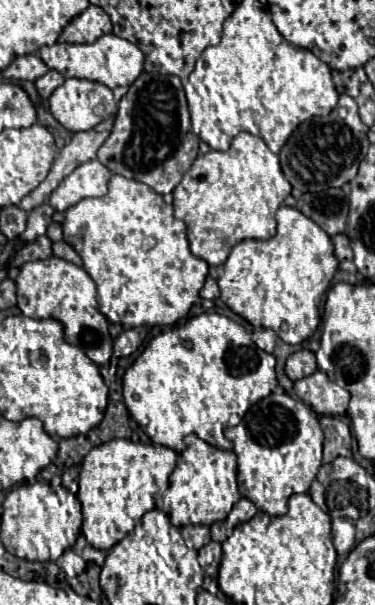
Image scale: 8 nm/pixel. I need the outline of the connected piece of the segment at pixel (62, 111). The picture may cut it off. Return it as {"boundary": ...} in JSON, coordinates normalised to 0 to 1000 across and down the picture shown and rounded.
{"boundary":[[[173,131],[163,144],[152,144],[131,160],[131,180],[141,193],[184,217],[237,217],[285,193],[312,187],[312,167],[301,164],[301,150],[275,137],[232,134],[232,131]]]}

